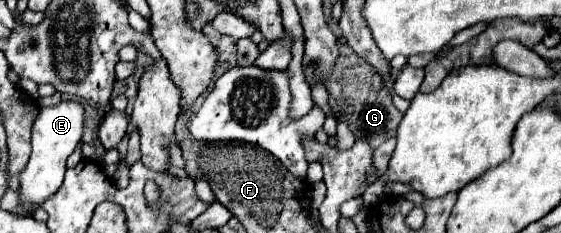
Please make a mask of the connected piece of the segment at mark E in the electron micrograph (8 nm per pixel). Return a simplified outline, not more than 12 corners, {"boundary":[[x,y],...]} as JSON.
{"boundary":[[80,101],[42,105],[32,155],[20,175],[26,207],[40,207],[64,179],[84,133]]}

